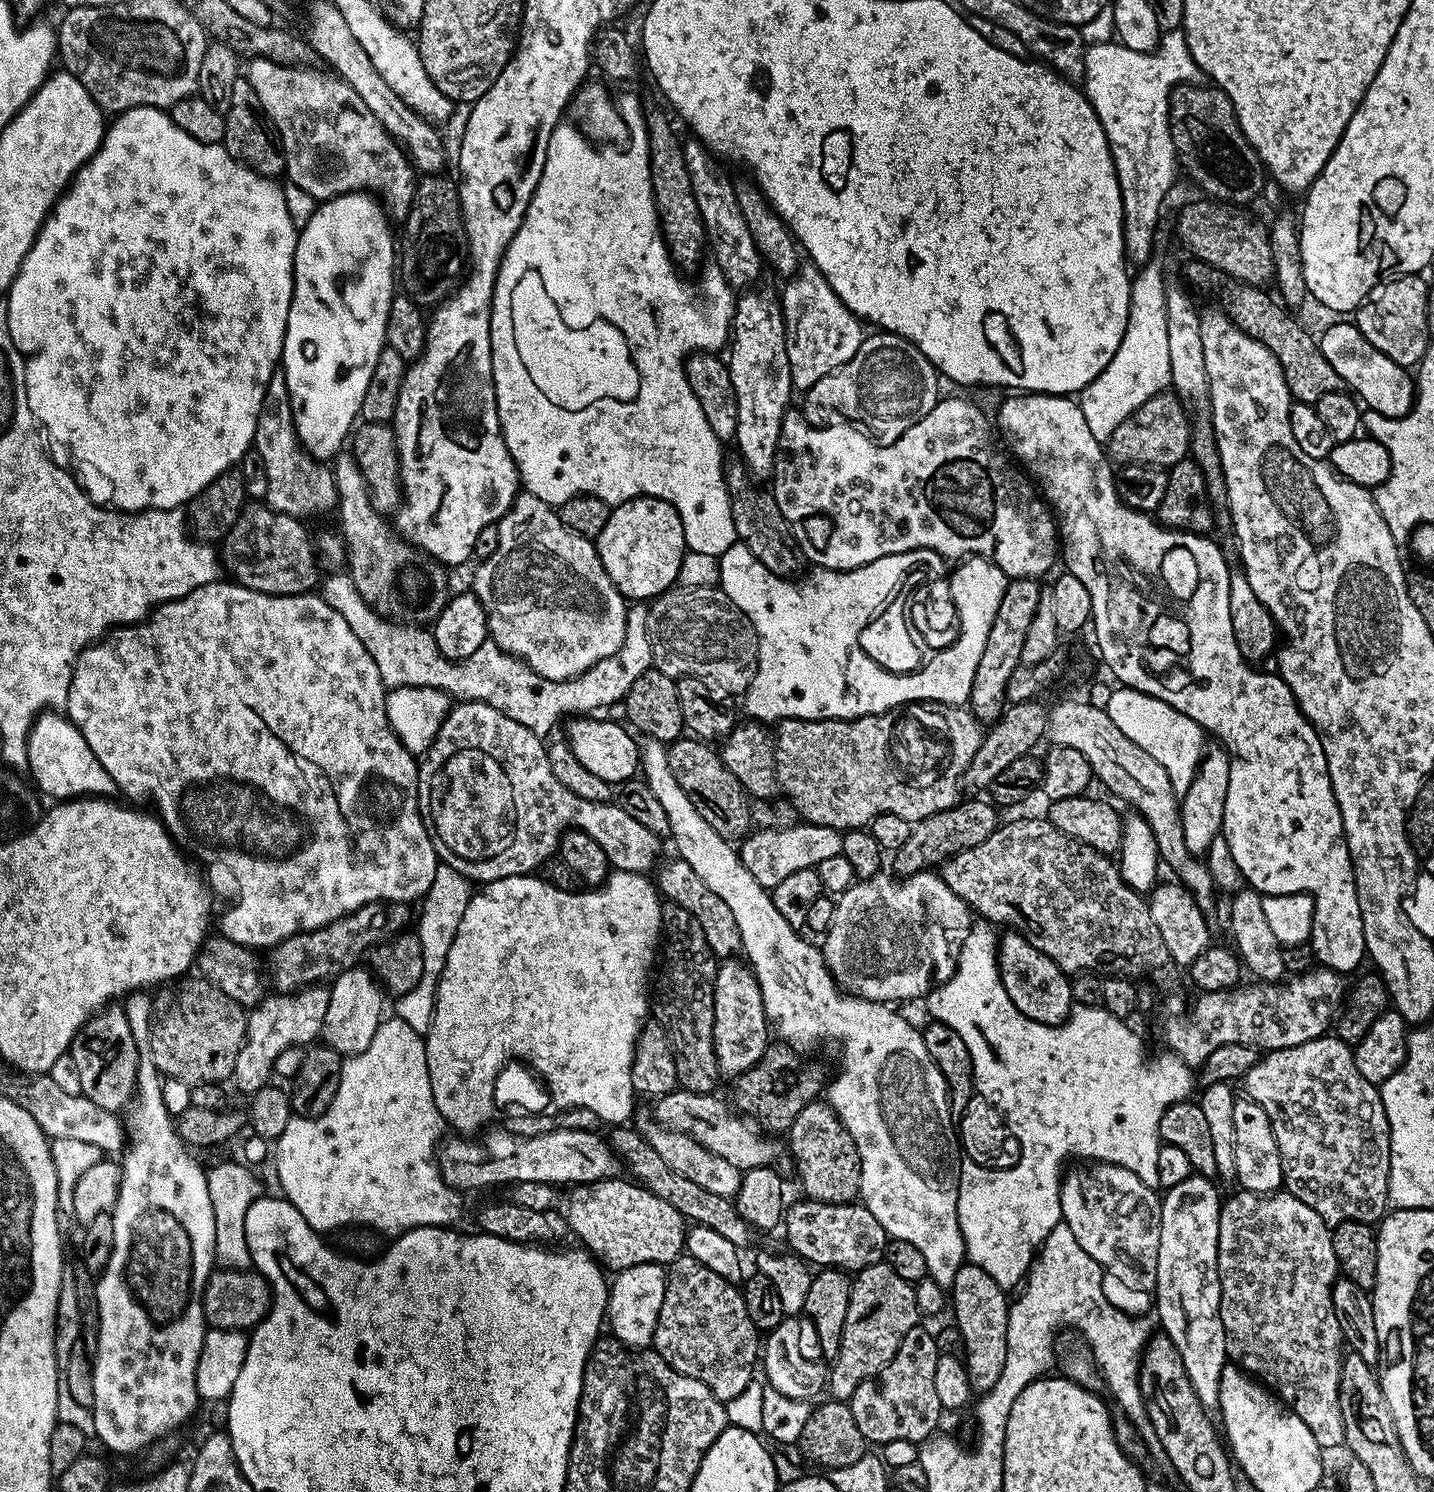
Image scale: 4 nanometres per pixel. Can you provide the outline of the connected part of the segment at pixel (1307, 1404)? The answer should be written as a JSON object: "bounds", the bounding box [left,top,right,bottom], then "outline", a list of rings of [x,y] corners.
{"bounds":[1218,1190,1344,1450],"outline":[[[1286,1190],[1275,1194],[1258,1198],[1257,1193],[1237,1191],[1237,1196],[1232,1196],[1220,1205],[1220,1221],[1218,1222],[1218,1270],[1220,1271],[1220,1317],[1226,1334],[1226,1350],[1228,1359],[1237,1368],[1244,1369],[1257,1381],[1263,1382],[1287,1407],[1292,1409],[1306,1426],[1314,1434],[1318,1446],[1322,1450],[1328,1448],[1340,1448],[1344,1443],[1344,1423],[1342,1422],[1342,1410],[1340,1409],[1340,1362],[1342,1359],[1342,1345],[1344,1335],[1340,1333],[1338,1318],[1334,1314],[1334,1302],[1332,1301],[1332,1287],[1338,1278],[1338,1265],[1334,1254],[1334,1242],[1332,1241],[1332,1228],[1306,1202],[1294,1198]]]}

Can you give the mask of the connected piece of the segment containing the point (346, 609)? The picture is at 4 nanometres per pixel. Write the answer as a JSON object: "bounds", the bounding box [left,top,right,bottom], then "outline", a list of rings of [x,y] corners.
{"bounds":[322,574,653,738],"outline":[[[332,574],[328,577],[322,584],[323,595],[328,604],[334,606],[346,622],[350,622],[350,630],[358,634],[358,642],[362,642],[370,658],[374,658],[385,689],[410,686],[441,688],[449,697],[460,702],[480,700],[506,714],[506,718],[514,718],[514,722],[526,726],[526,730],[541,738],[547,737],[547,732],[566,714],[566,717],[572,718],[577,714],[595,713],[595,708],[619,705],[630,686],[634,686],[634,681],[653,667],[648,637],[648,604],[644,602],[633,603],[628,608],[628,633],[624,635],[624,645],[610,658],[602,658],[602,662],[573,680],[547,680],[520,657],[503,652],[491,642],[478,646],[470,658],[447,660],[438,650],[436,640],[427,627],[385,620],[364,601],[362,594],[358,594],[351,576]]]}

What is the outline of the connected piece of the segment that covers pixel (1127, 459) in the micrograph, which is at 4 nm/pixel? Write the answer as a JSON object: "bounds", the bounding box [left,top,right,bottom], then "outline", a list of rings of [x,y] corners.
{"bounds":[1106,390,1192,469],"outline":[[[1171,390],[1160,392],[1150,398],[1106,442],[1106,452],[1117,465],[1150,464],[1157,468],[1169,469],[1189,455],[1192,446],[1192,425],[1190,413]]]}

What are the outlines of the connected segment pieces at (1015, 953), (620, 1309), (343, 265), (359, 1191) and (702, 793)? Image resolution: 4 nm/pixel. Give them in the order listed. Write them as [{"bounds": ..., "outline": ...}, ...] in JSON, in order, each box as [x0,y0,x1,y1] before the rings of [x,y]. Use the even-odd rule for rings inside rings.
[{"bounds":[998,930,1074,1025],"outline":[[[1008,930],[1005,933],[1005,936],[1001,935],[998,940],[998,959],[1002,986],[1006,986],[1006,994],[1010,994],[1010,1002],[1014,1002],[1016,1009],[1022,1014],[1026,1014],[1026,1018],[1030,1018],[1034,1022],[1055,1025],[1065,1023],[1069,1019],[1068,1015],[1071,1014],[1072,1008],[1074,1009],[1069,973],[1062,971],[1050,958],[1046,958],[1046,954],[1042,954],[1042,950],[1030,946],[1027,938],[1021,936],[1019,932]]]},{"bounds":[607,1264,666,1350],"outline":[[[642,1264],[630,1266],[615,1273],[608,1294],[607,1327],[612,1327],[611,1335],[629,1350],[644,1350],[652,1344],[658,1326],[658,1314],[662,1310],[662,1298],[666,1294],[666,1268],[662,1264]]]},{"bounds":[282,192,398,462],"outline":[[[348,192],[323,201],[310,222],[299,229],[296,238],[292,305],[284,335],[282,371],[290,390],[300,445],[318,462],[331,461],[343,449],[340,448],[343,444],[345,447],[360,415],[366,386],[370,386],[374,362],[378,362],[378,354],[386,346],[386,318],[394,295],[394,273],[398,268],[398,248],[394,243],[394,232],[392,236],[387,223],[381,205],[369,193]]]},{"bounds":[274,1020,461,1238],"outline":[[[381,1020],[370,1046],[344,1060],[338,1094],[334,1094],[326,1114],[318,1118],[293,1115],[286,1130],[274,1141],[276,1176],[284,1191],[283,1199],[296,1207],[315,1232],[329,1234],[349,1226],[363,1226],[395,1238],[412,1228],[452,1226],[459,1218],[461,1193],[440,1176],[438,1149],[446,1125],[438,1106],[434,1106],[424,1041],[425,1037],[406,1022]]]},{"bounds":[668,738,753,842],"outline":[[[695,738],[673,740],[668,748],[668,765],[674,772],[678,786],[686,790],[686,798],[694,802],[694,810],[698,810],[698,814],[702,814],[702,818],[706,818],[708,825],[718,830],[724,840],[740,842],[753,831],[753,801],[742,782],[730,774],[719,751],[711,743]]]}]

